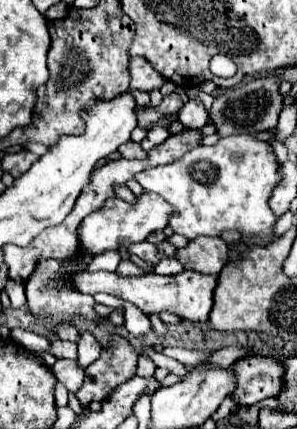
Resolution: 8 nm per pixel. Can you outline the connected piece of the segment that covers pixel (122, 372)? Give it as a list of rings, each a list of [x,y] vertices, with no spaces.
[[[114,334],[110,344],[102,348],[100,358],[86,368],[86,380],[76,394],[78,402],[82,406],[88,406],[92,400],[106,402],[116,386],[136,374],[136,360],[138,354],[134,346],[120,334]]]

